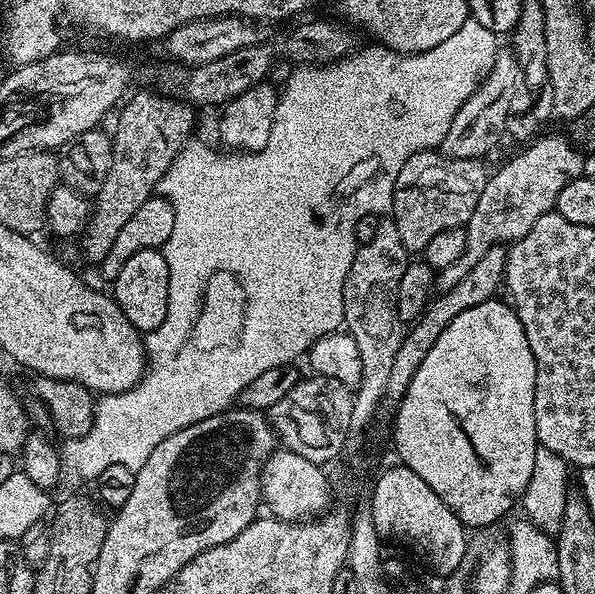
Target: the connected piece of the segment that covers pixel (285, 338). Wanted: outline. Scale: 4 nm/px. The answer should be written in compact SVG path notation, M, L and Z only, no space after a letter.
M472 18L465 21L463 26L459 26L459 30L455 30L455 34L451 34L451 38L447 38L447 42L439 42L439 46L435 46L426 52L418 52L416 54L405 54L400 58L389 58L393 60L376 60L373 56L357 56L358 54L350 55L348 58L338 60L335 64L326 64L324 66L301 66L296 69L297 73L290 78L285 84L285 92L280 93L277 102L277 113L275 114L275 122L271 126L271 138L267 138L267 146L263 146L261 152L252 154L225 154L229 156L221 156L217 160L217 152L213 148L208 148L205 144L193 144L194 142L186 143L183 151L173 159L171 166L163 174L163 178L157 183L156 191L162 197L168 200L170 206L174 208L175 224L171 230L169 241L163 245L163 255L167 262L167 270L169 271L169 301L167 302L167 318L163 318L163 322L154 332L148 333L144 337L145 350L147 353L147 368L145 375L141 377L141 383L136 388L132 388L129 392L114 392L105 394L96 401L93 409L93 424L90 426L85 435L80 436L78 440L68 441L64 446L63 460L66 465L73 464L73 468L77 472L82 472L83 475L89 478L96 478L100 472L107 470L107 466L118 464L119 466L127 466L131 469L138 469L143 466L143 462L147 462L147 458L151 458L151 450L155 450L155 446L159 446L159 442L163 442L171 434L175 434L179 430L183 430L187 426L191 426L195 422L205 420L209 416L217 416L221 412L226 411L240 397L241 391L251 382L255 382L255 378L259 378L259 374L263 374L267 370L271 370L275 366L283 366L284 364L293 364L296 361L296 356L304 357L308 353L309 345L317 339L318 336L328 336L330 332L336 332L342 327L345 318L345 307L343 306L343 282L347 278L347 270L351 270L351 262L353 261L353 253L357 251L359 245L355 238L355 226L360 220L376 217L376 212L388 213L393 206L393 189L397 186L397 179L401 172L406 171L409 159L416 152L421 152L424 148L436 149L441 143L441 139L447 134L447 130L451 126L451 122L455 118L457 111L466 104L472 94L482 82L489 76L489 71L493 69L493 63L497 58L499 51L498 33L487 30L483 26L479 26L479 22L475 22Z

